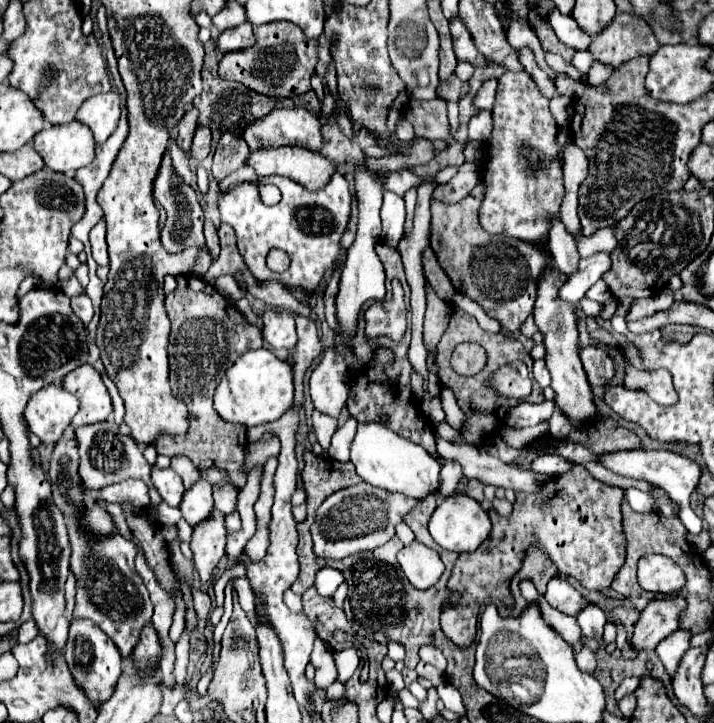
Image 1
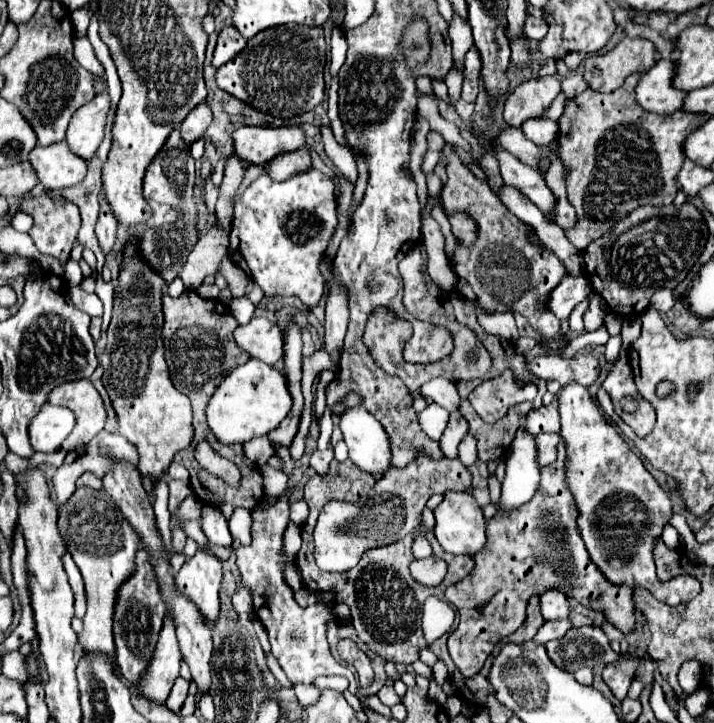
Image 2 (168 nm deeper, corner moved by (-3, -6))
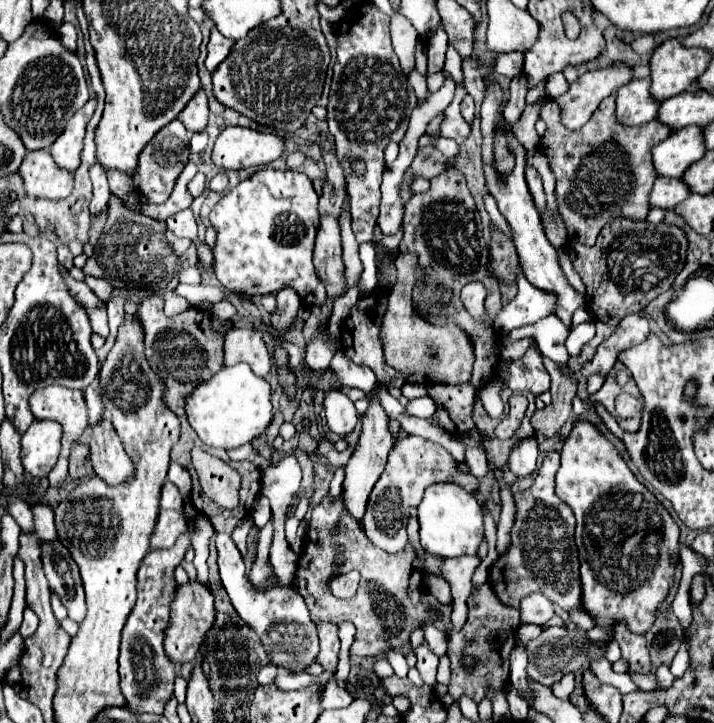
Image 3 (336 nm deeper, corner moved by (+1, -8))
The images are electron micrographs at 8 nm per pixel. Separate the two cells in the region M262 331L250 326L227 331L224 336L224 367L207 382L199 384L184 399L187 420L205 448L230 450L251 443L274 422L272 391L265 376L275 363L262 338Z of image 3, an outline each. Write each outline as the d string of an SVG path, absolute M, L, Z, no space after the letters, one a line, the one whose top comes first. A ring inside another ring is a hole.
M250 326L227 331L224 336L224 367L247 363L255 375L265 379L275 363L262 338L262 331Z
M249 364L221 367L207 382L202 382L186 395L185 414L205 448L230 450L259 438L274 422L271 392L268 382L255 375Z

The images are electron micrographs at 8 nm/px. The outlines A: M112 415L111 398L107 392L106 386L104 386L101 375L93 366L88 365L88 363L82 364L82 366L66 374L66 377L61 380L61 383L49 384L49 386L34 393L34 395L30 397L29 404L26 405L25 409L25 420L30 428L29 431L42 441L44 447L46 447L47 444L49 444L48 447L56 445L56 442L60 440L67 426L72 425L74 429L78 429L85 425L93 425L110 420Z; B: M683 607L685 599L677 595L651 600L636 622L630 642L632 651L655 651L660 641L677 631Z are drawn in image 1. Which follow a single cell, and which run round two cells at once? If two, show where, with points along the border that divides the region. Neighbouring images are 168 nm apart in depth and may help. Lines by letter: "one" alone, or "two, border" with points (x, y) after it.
A: two, border (61, 383), (61, 386), (72, 393), (78, 400), (78, 410), (73, 416), (71, 424)
B: one

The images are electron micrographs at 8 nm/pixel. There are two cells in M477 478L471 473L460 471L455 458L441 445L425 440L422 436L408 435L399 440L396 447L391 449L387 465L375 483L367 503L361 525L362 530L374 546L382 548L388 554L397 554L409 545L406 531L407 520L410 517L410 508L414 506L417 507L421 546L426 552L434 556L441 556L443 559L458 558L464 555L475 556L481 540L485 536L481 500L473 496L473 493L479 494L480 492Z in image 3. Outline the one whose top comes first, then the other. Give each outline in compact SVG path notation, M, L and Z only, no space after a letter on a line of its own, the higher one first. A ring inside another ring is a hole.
M408 435L391 449L387 465L375 483L367 503L362 530L374 546L382 548L388 554L397 554L409 545L406 531L409 511L413 506L419 507L426 488L437 483L455 483L467 492L479 494L477 478L471 473L460 471L455 458L441 445L425 440L422 436Z
M455 483L432 484L424 491L417 507L421 546L429 554L443 559L475 556L485 536L481 500Z

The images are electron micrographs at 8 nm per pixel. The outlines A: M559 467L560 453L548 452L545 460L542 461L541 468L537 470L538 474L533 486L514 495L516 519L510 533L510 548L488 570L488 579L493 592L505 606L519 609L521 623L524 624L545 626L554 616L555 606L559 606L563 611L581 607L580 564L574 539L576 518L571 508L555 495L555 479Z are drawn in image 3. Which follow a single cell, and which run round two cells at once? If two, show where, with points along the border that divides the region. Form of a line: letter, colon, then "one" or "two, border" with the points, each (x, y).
A: two, border (555, 605), (540, 591), (533, 591), (520, 601), (518, 607)

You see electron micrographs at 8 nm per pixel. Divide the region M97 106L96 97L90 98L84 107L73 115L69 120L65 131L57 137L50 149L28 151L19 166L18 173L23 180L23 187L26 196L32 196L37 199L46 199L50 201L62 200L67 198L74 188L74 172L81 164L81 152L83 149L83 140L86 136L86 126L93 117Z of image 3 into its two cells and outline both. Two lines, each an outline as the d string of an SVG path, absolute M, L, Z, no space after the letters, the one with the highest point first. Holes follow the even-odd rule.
M96 97L90 98L84 107L69 120L65 131L53 142L49 151L59 168L74 173L81 164L83 140L86 136L86 126L93 117L97 106Z
M48 149L28 151L18 173L26 196L37 199L62 200L74 188L74 173L59 168Z

